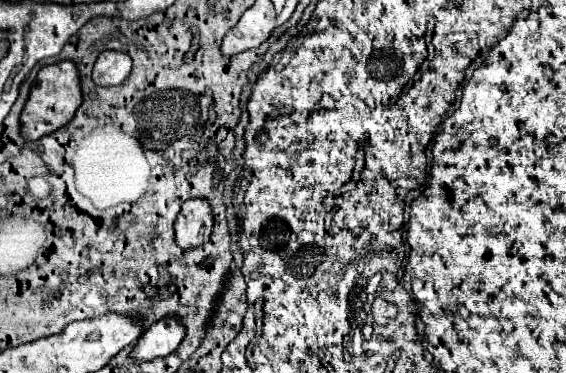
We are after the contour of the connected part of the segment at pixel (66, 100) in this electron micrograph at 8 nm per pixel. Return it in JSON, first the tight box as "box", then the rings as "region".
{"box":[21,60,81,140],"region":[[[63,60],[53,66],[43,66],[37,74],[37,82],[33,84],[21,112],[21,136],[25,140],[39,140],[49,132],[55,132],[57,128],[65,126],[73,118],[79,104],[81,104],[81,84],[79,84],[75,64]]]}

